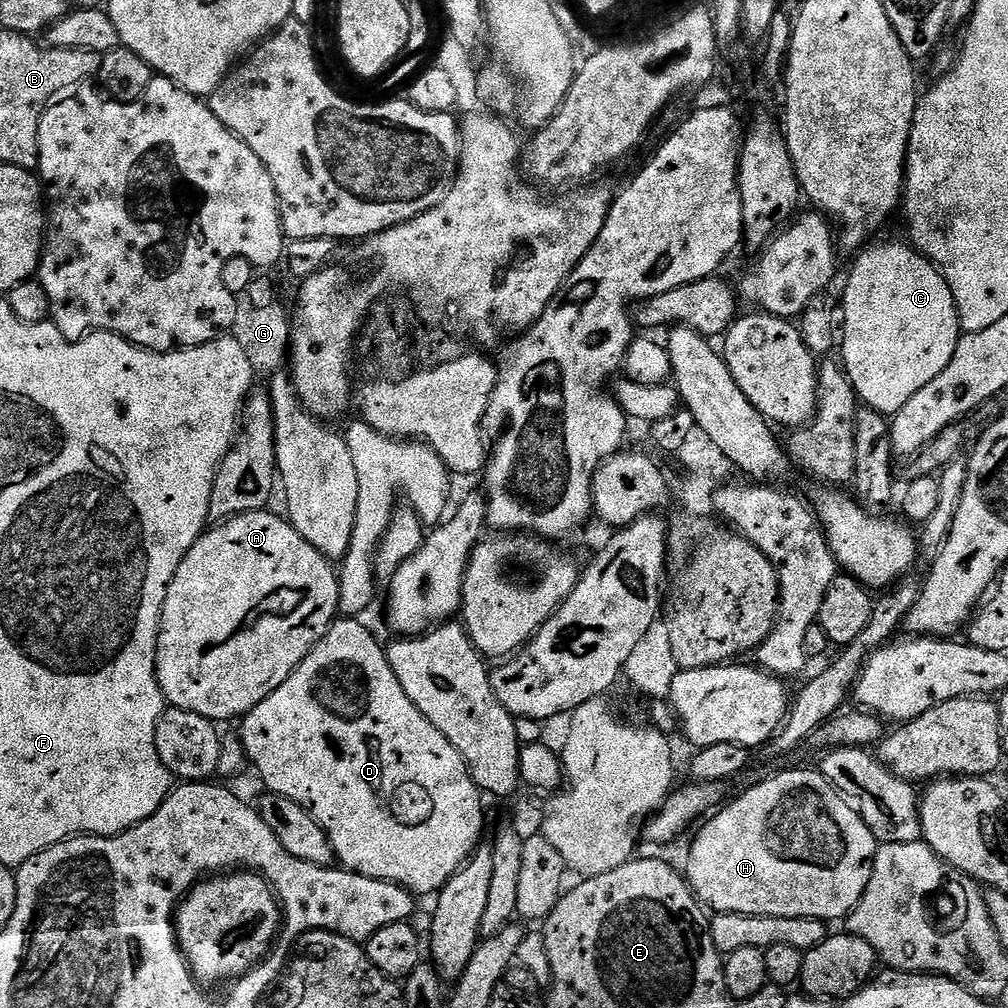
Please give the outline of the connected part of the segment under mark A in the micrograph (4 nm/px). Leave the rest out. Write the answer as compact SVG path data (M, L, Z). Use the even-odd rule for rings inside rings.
M261 510L258 512L247 512L241 516L235 516L229 520L217 523L215 526L205 530L190 546L186 558L178 566L170 586L166 590L166 602L162 606L160 615L160 633L158 634L158 646L156 647L156 677L160 683L160 689L165 701L173 708L193 711L213 722L220 720L236 720L248 715L258 702L262 702L271 692L278 690L286 678L295 670L314 650L314 646L326 633L332 621L337 619L340 607L338 606L338 590L340 589L340 578L333 561L326 559L283 515L275 516L272 510Z

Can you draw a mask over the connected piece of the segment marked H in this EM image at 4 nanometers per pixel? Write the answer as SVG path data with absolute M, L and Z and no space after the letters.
M808 768L780 772L746 789L737 800L729 799L702 827L688 852L686 879L713 913L843 921L870 882L878 847L870 826L866 826L856 809L822 773Z

